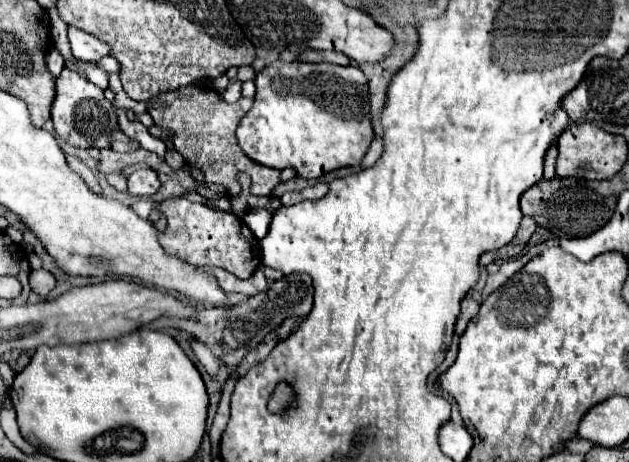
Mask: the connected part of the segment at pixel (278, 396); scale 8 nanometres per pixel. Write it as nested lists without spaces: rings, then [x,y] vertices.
[[[279,382],[269,398],[269,404],[267,404],[269,412],[283,414],[289,410],[291,404],[293,404],[293,388],[287,382]]]

